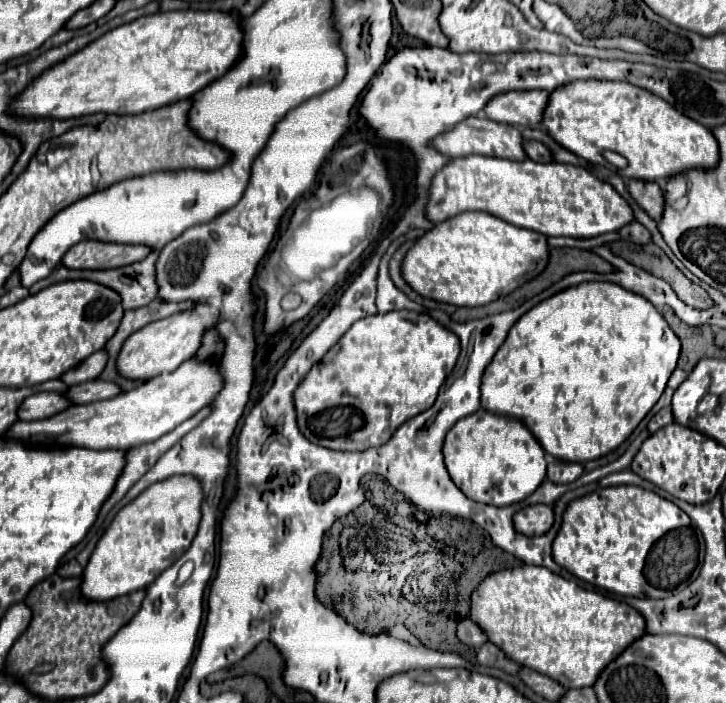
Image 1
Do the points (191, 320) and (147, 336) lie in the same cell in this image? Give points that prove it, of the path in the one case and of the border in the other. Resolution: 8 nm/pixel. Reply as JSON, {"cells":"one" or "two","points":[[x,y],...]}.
{"cells":"one","points":[[169,342]]}

